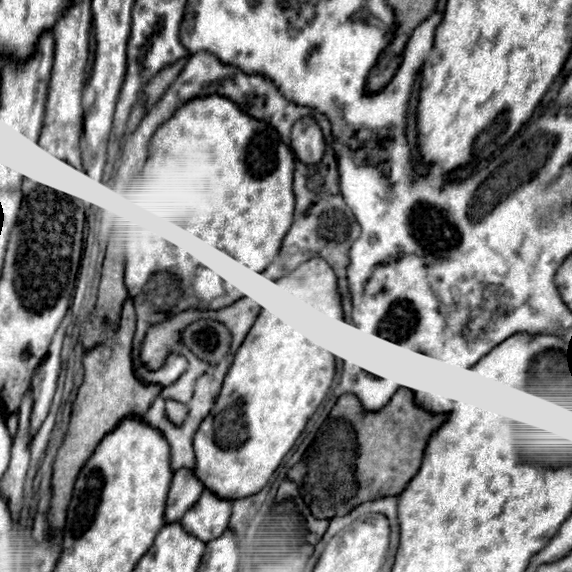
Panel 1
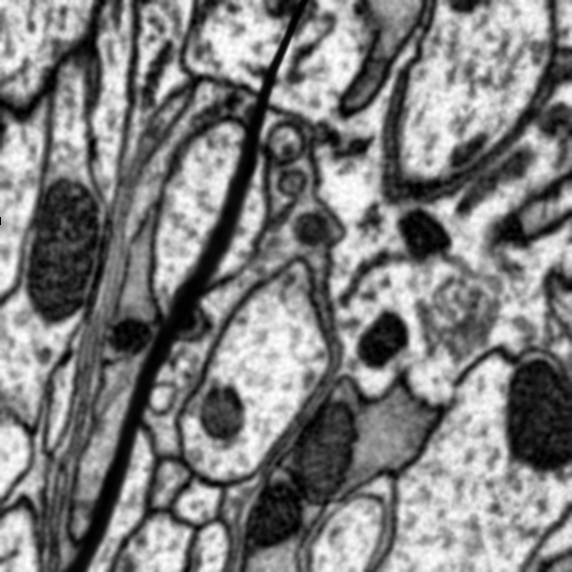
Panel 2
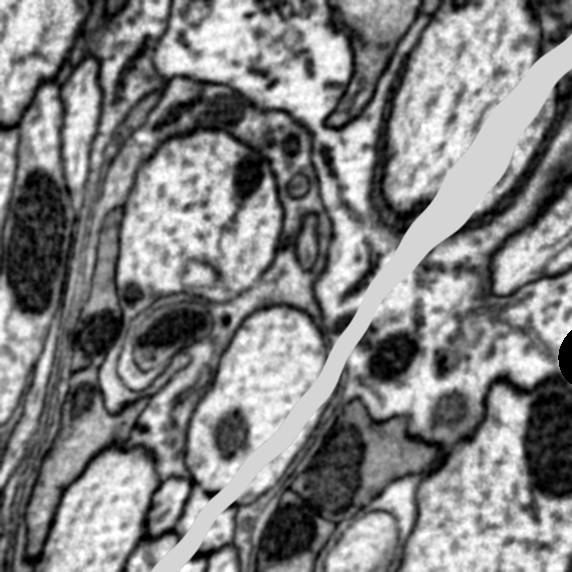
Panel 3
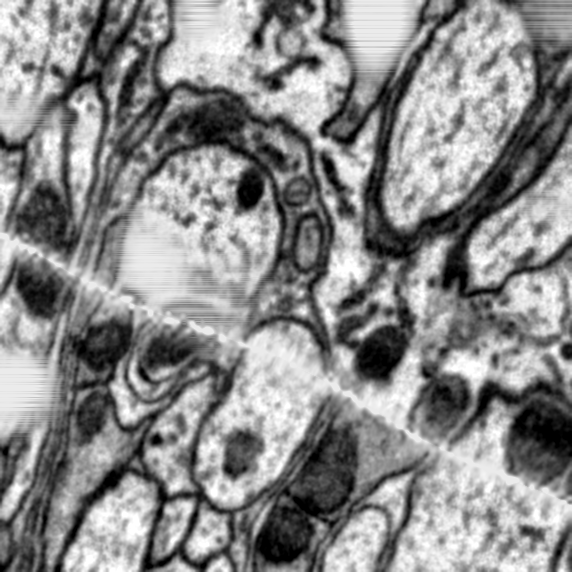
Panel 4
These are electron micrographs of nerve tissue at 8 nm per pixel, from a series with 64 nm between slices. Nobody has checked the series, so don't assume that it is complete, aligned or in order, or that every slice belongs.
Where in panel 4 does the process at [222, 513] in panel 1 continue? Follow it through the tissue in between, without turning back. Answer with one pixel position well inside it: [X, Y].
[212, 529]

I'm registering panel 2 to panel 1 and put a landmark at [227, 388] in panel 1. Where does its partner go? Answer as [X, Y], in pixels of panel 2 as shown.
[213, 367]

